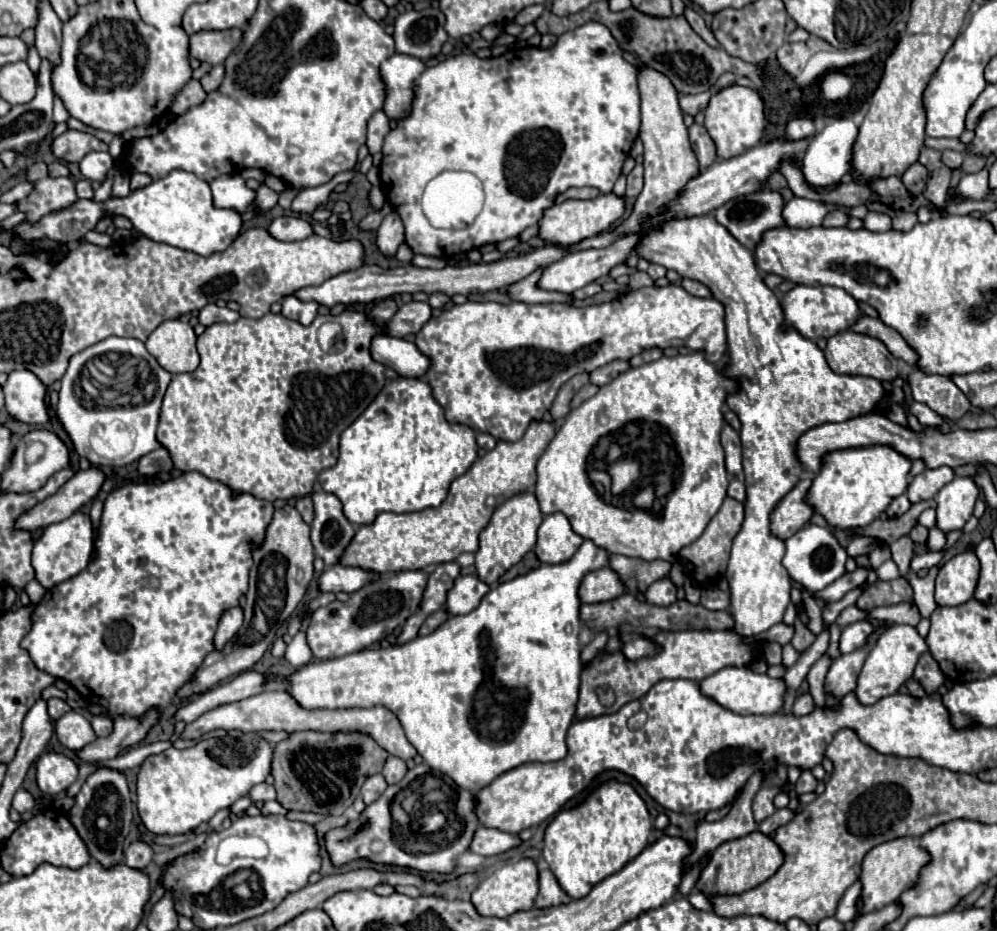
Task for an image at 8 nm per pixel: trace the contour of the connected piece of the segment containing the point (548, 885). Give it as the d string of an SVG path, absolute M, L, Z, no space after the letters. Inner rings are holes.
M543 867L539 871L539 895L535 899L535 907L545 909L545 907L553 907L553 905L563 905L569 901L571 901L571 897L559 887L555 875L547 867Z

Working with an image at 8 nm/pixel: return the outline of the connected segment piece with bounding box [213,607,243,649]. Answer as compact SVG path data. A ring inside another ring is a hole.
M233 607L229 611L223 613L223 617L219 619L219 627L217 627L217 633L215 633L215 649L223 649L225 643L239 631L243 623L243 611L239 607Z

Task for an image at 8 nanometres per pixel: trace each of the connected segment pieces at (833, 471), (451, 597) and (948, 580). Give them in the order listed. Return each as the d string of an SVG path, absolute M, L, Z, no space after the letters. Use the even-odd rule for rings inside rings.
M865 447L865 449L847 449L825 455L823 467L815 477L807 501L821 513L829 527L855 529L865 527L879 517L897 495L907 489L907 473L911 461L895 453L891 447Z
M461 575L457 577L457 581L453 583L453 587L449 589L447 593L447 599L445 599L445 611L449 615L465 615L465 613L471 613L479 601L483 599L483 595L489 591L489 587L479 581L477 577L473 575Z
M959 553L949 559L935 579L935 603L961 605L975 593L979 579L979 559L975 553Z

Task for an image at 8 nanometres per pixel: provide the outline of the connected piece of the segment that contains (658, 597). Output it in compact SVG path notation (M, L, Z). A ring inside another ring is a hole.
M663 577L661 581L655 581L653 585L649 585L649 589L645 591L645 599L653 605L671 605L677 601L675 593L677 593L677 589L671 583L671 579Z

